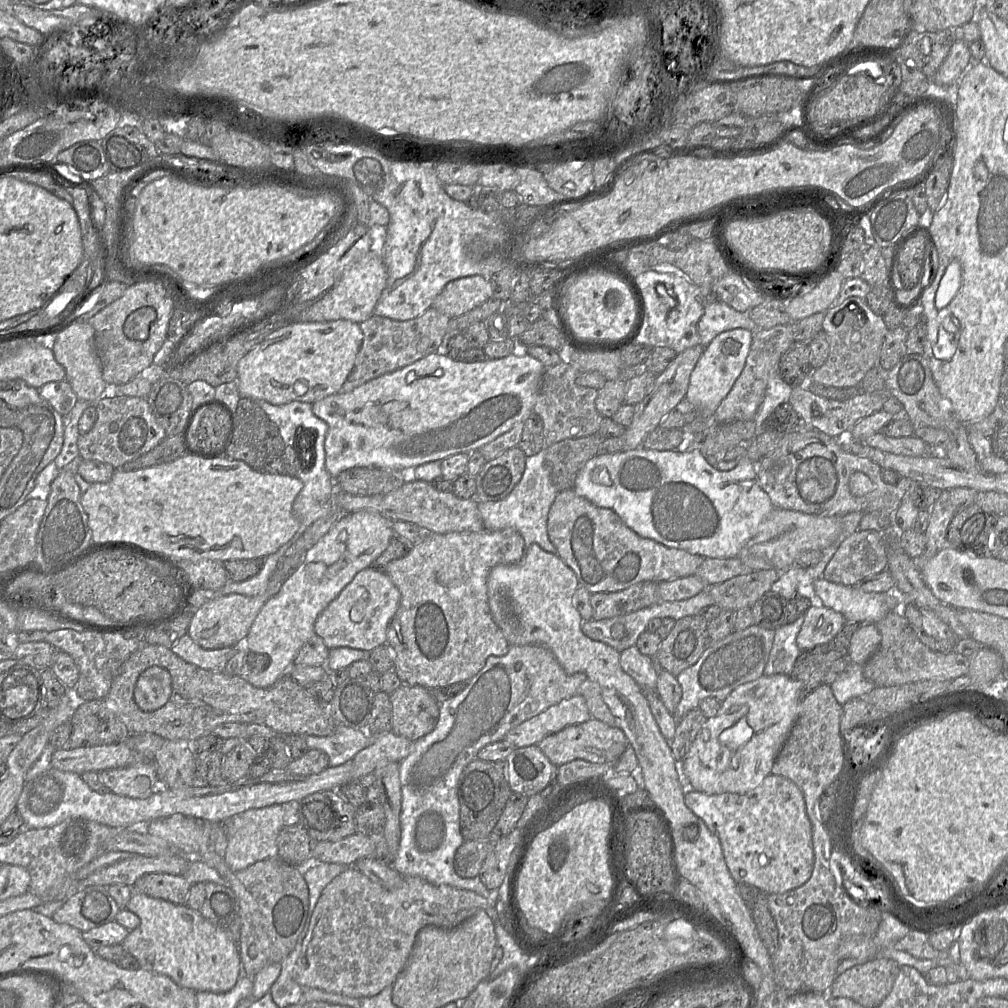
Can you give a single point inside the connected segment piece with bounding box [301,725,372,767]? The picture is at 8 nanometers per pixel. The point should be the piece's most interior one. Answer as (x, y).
(341, 747)

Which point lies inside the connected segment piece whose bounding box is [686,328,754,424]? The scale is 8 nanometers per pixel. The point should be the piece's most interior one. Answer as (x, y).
(722, 361)

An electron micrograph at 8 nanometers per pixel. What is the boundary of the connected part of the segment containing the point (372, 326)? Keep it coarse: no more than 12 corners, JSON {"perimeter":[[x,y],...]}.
{"perimeter":[[371,316],[340,392],[442,350],[451,318]]}

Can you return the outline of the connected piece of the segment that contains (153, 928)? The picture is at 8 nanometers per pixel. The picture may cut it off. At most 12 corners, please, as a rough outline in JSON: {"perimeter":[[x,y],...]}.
{"perimeter":[[133,893],[122,945],[196,992],[246,976],[230,932],[186,904]]}

